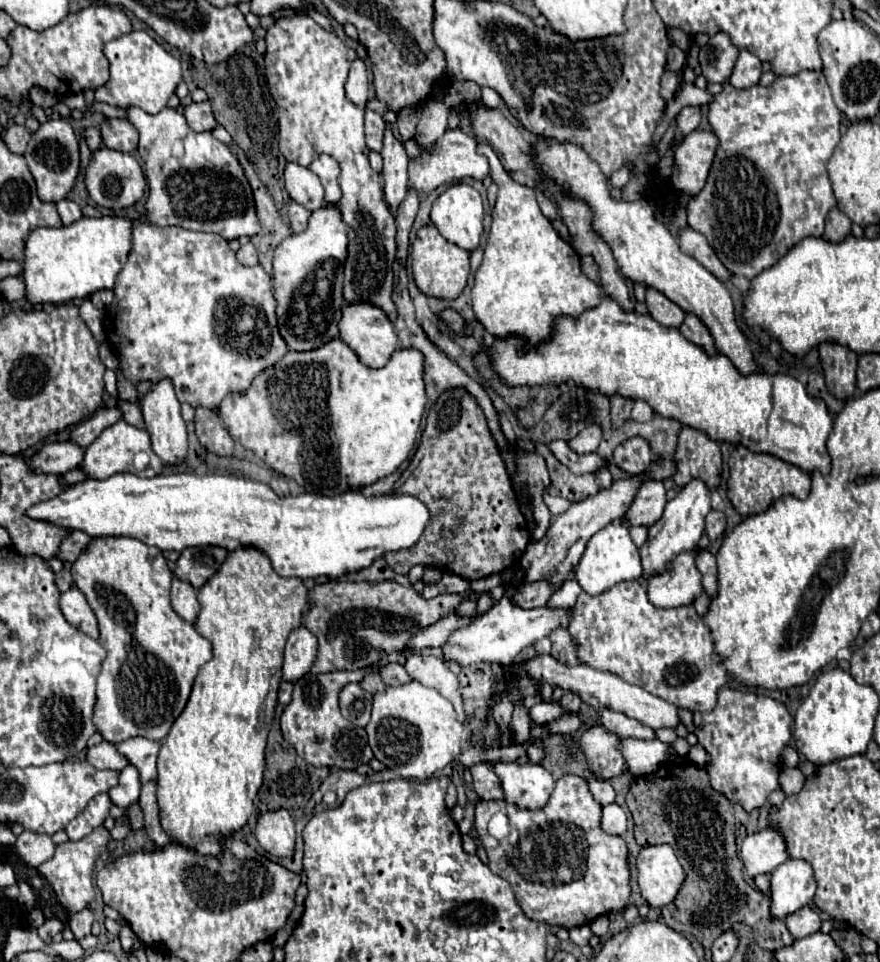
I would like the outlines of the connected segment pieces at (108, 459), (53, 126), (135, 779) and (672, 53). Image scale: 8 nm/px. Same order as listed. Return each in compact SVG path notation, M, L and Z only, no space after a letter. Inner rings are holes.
M119 419L117 423L109 425L87 449L85 449L85 455L83 455L83 461L79 465L79 469L91 477L91 479L107 479L115 473L139 473L141 477L153 477L153 475L159 475L163 471L163 463L159 461L159 457L153 453L151 449L151 439L149 439L149 433L145 429L137 429L137 427L131 427L127 425L123 419ZM139 451L145 451L149 457L151 457L151 463L145 471L137 471L133 467L133 457L139 453Z
M49 119L39 125L39 129L31 135L27 151L23 153L27 165L37 183L37 195L41 201L61 201L71 191L77 171L79 171L79 143L73 133L73 127L63 119Z
M127 765L119 773L119 783L109 789L111 803L115 803L117 807L129 807L139 799L139 793L141 793L141 781L137 769L133 765Z
M670 46L667 52L666 69L680 72L686 65L686 53L677 46Z

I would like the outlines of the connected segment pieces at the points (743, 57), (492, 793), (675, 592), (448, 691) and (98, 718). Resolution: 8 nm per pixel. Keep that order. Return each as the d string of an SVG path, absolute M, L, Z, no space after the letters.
M741 51L739 53L739 59L735 63L735 69L733 69L731 77L729 77L729 83L733 83L733 87L745 89L745 87L755 85L759 81L761 73L763 73L761 61L753 53Z
M477 763L471 767L473 787L481 799L503 799L501 779L495 775L493 767L487 763Z
M697 549L685 551L677 555L673 567L665 571L665 575L657 575L657 579L649 579L647 595L655 607L671 609L691 605L695 597L703 593L701 573L695 565Z
M411 655L405 665L407 673L411 675L413 681L419 681L435 691L439 691L443 697L447 697L455 707L457 707L457 713L459 713L459 719L463 723L467 723L467 715L463 711L463 699L461 699L461 693L457 689L457 677L445 667L445 663L437 657L423 657L423 655Z
M93 537L87 549L73 561L71 575L73 585L87 597L87 603L99 621L99 643L107 651L107 659L97 677L97 701L93 707L97 731L109 743L121 743L137 735L163 741L189 699L199 667L213 657L211 643L171 607L169 587L173 573L169 571L163 553L135 537Z

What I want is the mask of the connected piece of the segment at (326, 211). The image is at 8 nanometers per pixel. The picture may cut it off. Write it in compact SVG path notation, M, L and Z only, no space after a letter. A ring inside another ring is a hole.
M327 205L311 213L309 227L303 233L293 233L277 249L273 257L273 287L277 299L279 331L293 351L311 351L325 345L329 339L339 337L339 319L343 307L343 267L347 261L349 225L343 221L337 205Z

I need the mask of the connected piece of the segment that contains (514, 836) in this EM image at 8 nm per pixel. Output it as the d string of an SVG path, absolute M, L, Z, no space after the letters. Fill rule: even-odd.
M577 775L561 777L555 783L549 803L535 811L519 809L515 805L509 805L507 801L481 801L479 805L475 805L475 831L487 851L489 869L501 879L511 883L517 903L521 905L523 913L529 919L571 929L571 927L587 925L599 915L617 913L627 907L627 901L631 895L627 843L623 837L609 835L601 829L601 805L593 799L589 785L583 777L577 777ZM499 811L509 817L511 831L505 839L495 839L487 831L489 819Z

